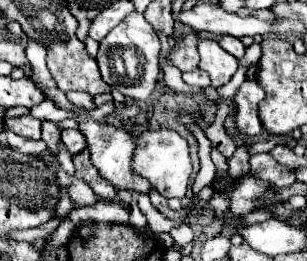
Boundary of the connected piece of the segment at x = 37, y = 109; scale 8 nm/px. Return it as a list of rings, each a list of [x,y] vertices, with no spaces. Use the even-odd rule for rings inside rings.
[[[49,99],[43,100],[41,104],[30,109],[30,114],[39,120],[49,120],[58,123],[64,119],[72,118],[73,112],[68,109],[61,109]]]

